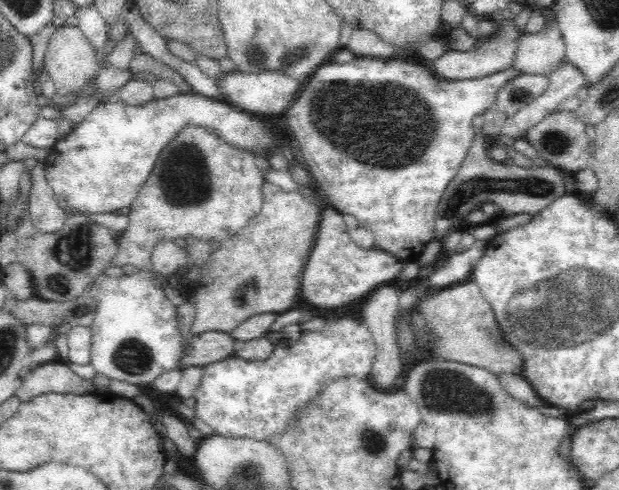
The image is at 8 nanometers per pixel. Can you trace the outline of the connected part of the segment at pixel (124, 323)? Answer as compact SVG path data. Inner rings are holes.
M159 240L158 244L153 247L150 258L150 269L140 269L140 272L125 274L120 278L110 276L96 278L85 292L90 297L95 312L93 324L89 327L92 331L90 365L101 375L138 386L150 384L161 374L167 373L171 369L183 369L181 357L190 342L190 339L183 338L179 333L176 307L167 300L165 292L158 288L153 280L153 275L158 278L163 276L166 279L178 277L179 273L189 265L189 255L185 249L173 244L173 240Z

